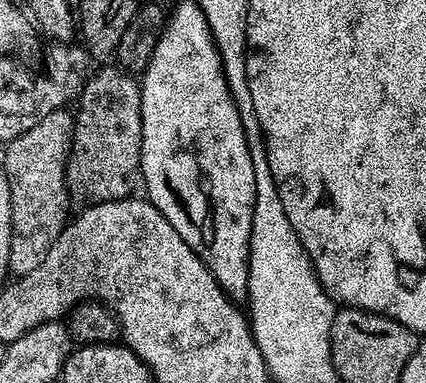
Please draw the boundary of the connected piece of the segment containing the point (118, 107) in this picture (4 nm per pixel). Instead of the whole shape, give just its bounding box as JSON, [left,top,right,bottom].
[67,65,141,205]

